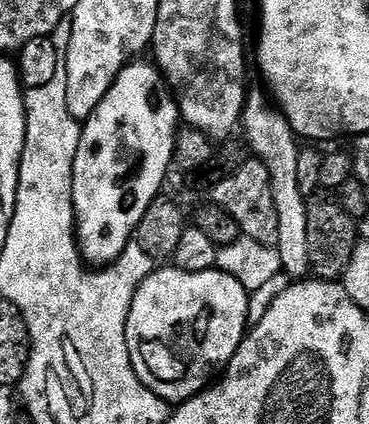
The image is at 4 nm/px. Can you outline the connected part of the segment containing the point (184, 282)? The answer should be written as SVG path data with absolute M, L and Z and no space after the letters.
M174 265L167 266L164 271L153 272L148 279L146 276L135 288L127 318L127 344L131 364L139 380L164 404L178 405L204 390L212 382L211 374L226 367L233 353L237 353L243 336L249 330L247 310L251 300L241 281L229 272L212 269L189 273Z

